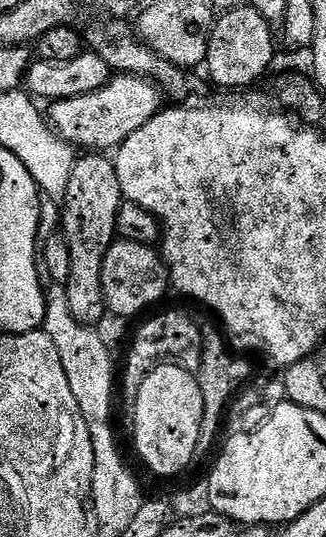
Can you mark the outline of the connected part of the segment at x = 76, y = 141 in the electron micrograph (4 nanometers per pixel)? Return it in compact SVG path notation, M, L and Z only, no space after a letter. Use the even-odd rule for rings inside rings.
M116 74L90 94L55 101L51 105L50 123L69 146L84 148L80 150L115 150L134 130L146 126L161 111L160 96L161 89L145 77Z

